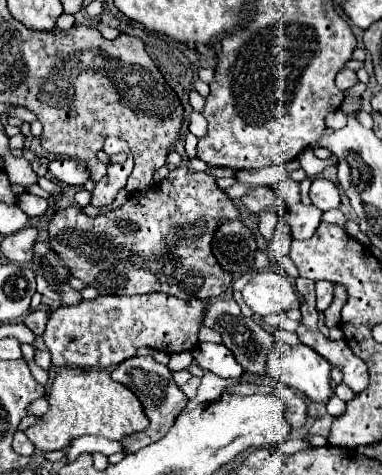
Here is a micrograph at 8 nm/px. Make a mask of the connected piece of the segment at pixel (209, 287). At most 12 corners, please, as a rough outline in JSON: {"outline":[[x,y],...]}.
{"outline":[[177,166],[121,208],[49,218],[49,246],[103,296],[223,294],[211,254],[239,220]]}

